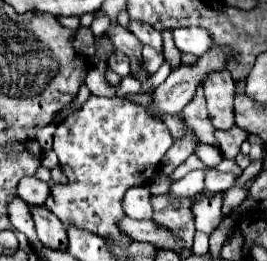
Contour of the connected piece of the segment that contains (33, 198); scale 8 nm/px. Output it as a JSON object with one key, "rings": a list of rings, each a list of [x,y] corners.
{"rings":[[[26,177],[26,179],[22,179],[22,183],[18,183],[18,195],[30,207],[42,207],[50,195],[50,187],[48,187],[48,183],[44,183],[36,177]]]}

